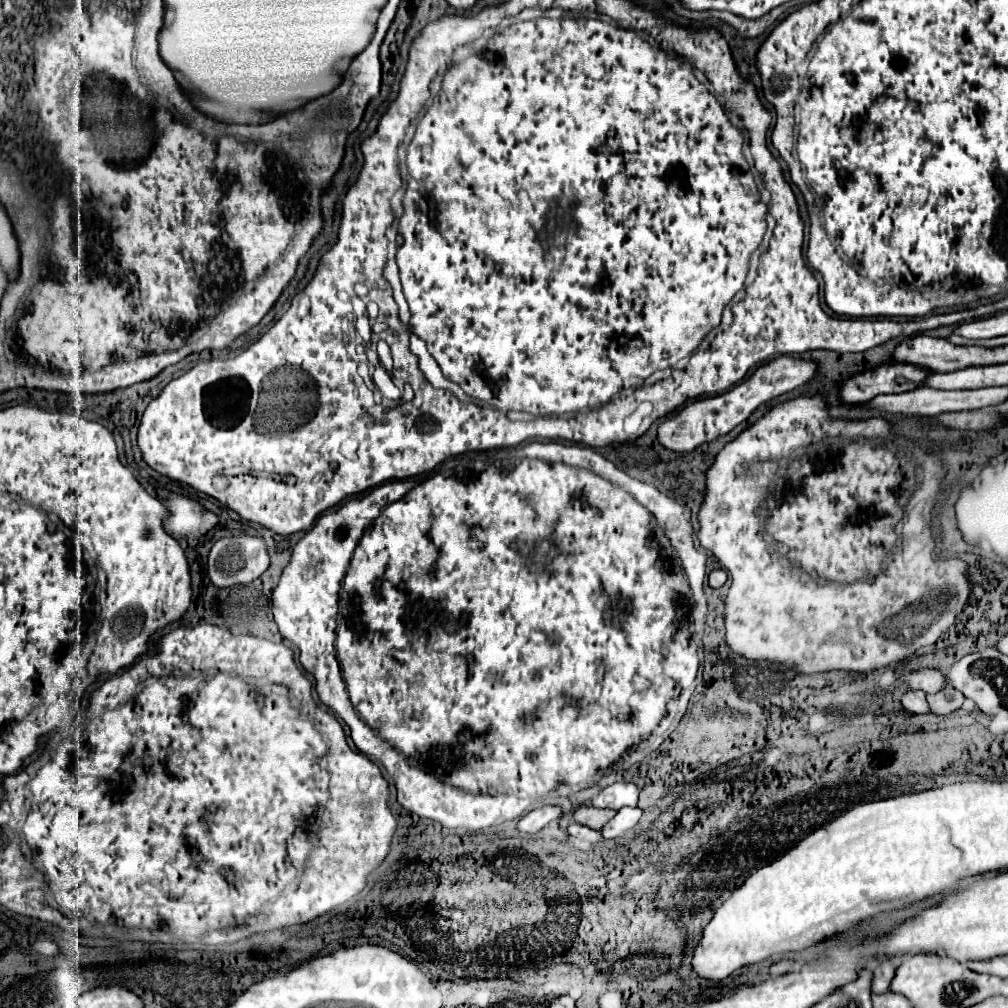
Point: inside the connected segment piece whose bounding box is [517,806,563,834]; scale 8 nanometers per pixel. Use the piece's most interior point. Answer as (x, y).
(534, 820)

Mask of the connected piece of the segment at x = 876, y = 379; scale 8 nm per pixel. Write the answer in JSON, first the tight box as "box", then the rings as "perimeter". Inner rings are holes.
{"box":[841,364,933,402],"perimeter":[[[917,364],[879,366],[863,372],[841,384],[841,398],[845,402],[869,402],[879,394],[901,394],[919,388],[933,372]]]}

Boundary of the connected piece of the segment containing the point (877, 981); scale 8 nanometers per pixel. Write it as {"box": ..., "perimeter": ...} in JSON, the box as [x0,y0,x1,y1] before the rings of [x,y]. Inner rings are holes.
{"box":[871,960,895,994],"perimeter":[[[881,960],[875,968],[873,968],[873,986],[871,990],[875,994],[883,994],[889,990],[889,984],[895,976],[895,964],[891,960]]]}

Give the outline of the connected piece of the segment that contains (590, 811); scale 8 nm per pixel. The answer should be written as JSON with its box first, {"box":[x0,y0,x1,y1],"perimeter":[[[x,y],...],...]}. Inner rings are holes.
{"box":[573,806,613,830],"perimeter":[[[581,806],[573,812],[573,820],[577,824],[583,824],[587,828],[593,828],[593,830],[601,830],[603,824],[607,824],[611,818],[613,818],[613,810],[601,810],[601,808],[595,808],[595,806]]]}

